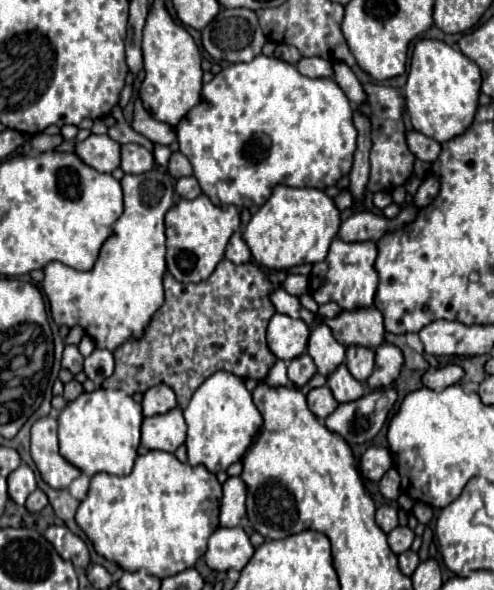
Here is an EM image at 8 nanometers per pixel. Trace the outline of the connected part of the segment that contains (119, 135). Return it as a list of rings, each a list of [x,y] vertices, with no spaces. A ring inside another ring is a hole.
[[[119,106],[113,107],[111,115],[117,121],[115,126],[108,129],[108,135],[112,139],[116,140],[120,144],[130,142],[140,144],[153,153],[153,143],[133,130],[131,125],[126,122],[122,109]]]

